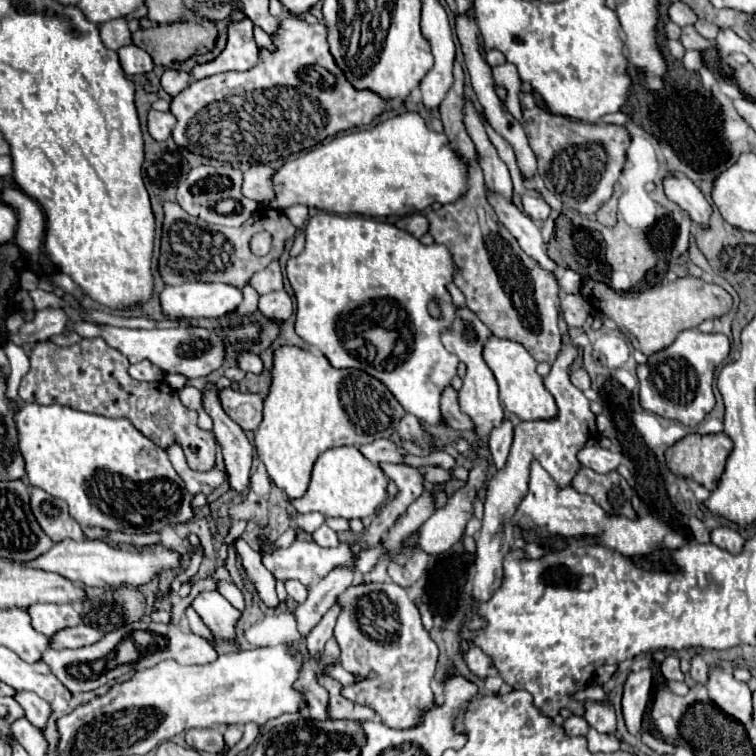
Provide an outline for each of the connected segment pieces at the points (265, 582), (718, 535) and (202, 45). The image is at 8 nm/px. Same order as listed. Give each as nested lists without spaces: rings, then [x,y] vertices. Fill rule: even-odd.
[[[237,538],[233,542],[241,562],[243,562],[243,568],[245,568],[245,574],[247,578],[253,582],[253,588],[255,592],[259,594],[259,598],[263,600],[265,606],[269,608],[275,608],[279,604],[279,598],[275,594],[275,578],[273,574],[263,566],[261,562],[261,554],[259,552],[253,552],[249,544],[245,544],[243,538]]]
[[[715,528],[711,532],[711,542],[717,544],[719,548],[731,552],[731,554],[739,554],[739,550],[743,550],[743,536],[733,530],[733,528]]]
[[[193,18],[187,22],[137,30],[137,32],[133,32],[133,44],[147,50],[147,54],[151,54],[151,58],[157,66],[169,68],[173,62],[185,62],[197,54],[209,52],[217,44],[217,36],[219,36],[219,32],[213,22],[195,22],[195,18]]]

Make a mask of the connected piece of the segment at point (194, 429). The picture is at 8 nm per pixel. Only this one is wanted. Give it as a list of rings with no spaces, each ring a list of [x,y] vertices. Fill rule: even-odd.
[[[83,338],[73,346],[57,346],[51,340],[35,342],[31,346],[31,370],[23,376],[19,386],[19,398],[23,402],[35,402],[35,404],[61,404],[67,408],[75,408],[81,412],[101,414],[107,418],[129,418],[133,426],[149,436],[157,446],[167,448],[171,442],[179,442],[185,450],[187,464],[193,470],[211,470],[215,466],[215,436],[213,432],[201,430],[197,426],[197,412],[185,408],[177,396],[177,390],[173,390],[165,380],[161,382],[137,382],[127,374],[129,360],[115,348],[111,348],[103,338]]]

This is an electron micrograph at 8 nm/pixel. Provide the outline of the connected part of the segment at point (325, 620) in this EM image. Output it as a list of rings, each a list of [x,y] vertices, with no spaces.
[[[335,602],[325,612],[325,616],[317,622],[317,626],[309,632],[309,636],[307,636],[307,650],[309,650],[309,654],[319,654],[323,650],[325,642],[333,636],[333,628],[335,628],[335,622],[337,622],[339,614],[341,614],[341,606]]]

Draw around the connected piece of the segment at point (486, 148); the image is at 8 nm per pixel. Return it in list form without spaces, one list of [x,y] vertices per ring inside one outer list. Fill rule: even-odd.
[[[467,98],[467,132],[471,134],[477,152],[483,154],[481,168],[483,168],[487,190],[493,194],[501,194],[505,200],[511,202],[513,200],[513,182],[511,182],[509,168],[499,158],[495,146],[489,142],[485,128],[477,116],[477,110],[469,98]]]

